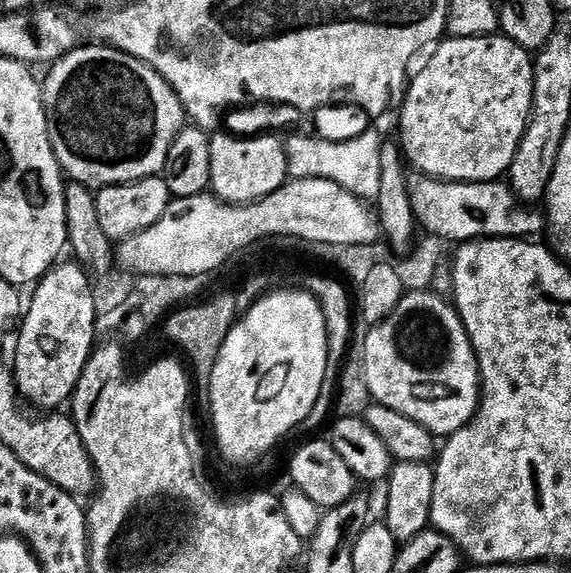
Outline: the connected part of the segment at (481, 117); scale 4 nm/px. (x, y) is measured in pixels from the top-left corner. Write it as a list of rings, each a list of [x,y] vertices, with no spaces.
[[[485,33],[466,37],[465,39],[448,37],[443,41],[437,42],[434,50],[436,52],[425,61],[424,68],[413,77],[412,84],[409,85],[408,92],[404,95],[404,104],[400,107],[400,113],[398,112],[398,131],[400,129],[399,150],[402,152],[405,160],[408,158],[420,170],[417,172],[421,176],[429,179],[443,179],[449,183],[491,183],[499,180],[507,172],[511,164],[527,123],[533,85],[533,60],[530,58],[529,52],[525,51],[523,47],[519,47],[518,44],[505,39],[499,33],[493,33],[493,35]]]

